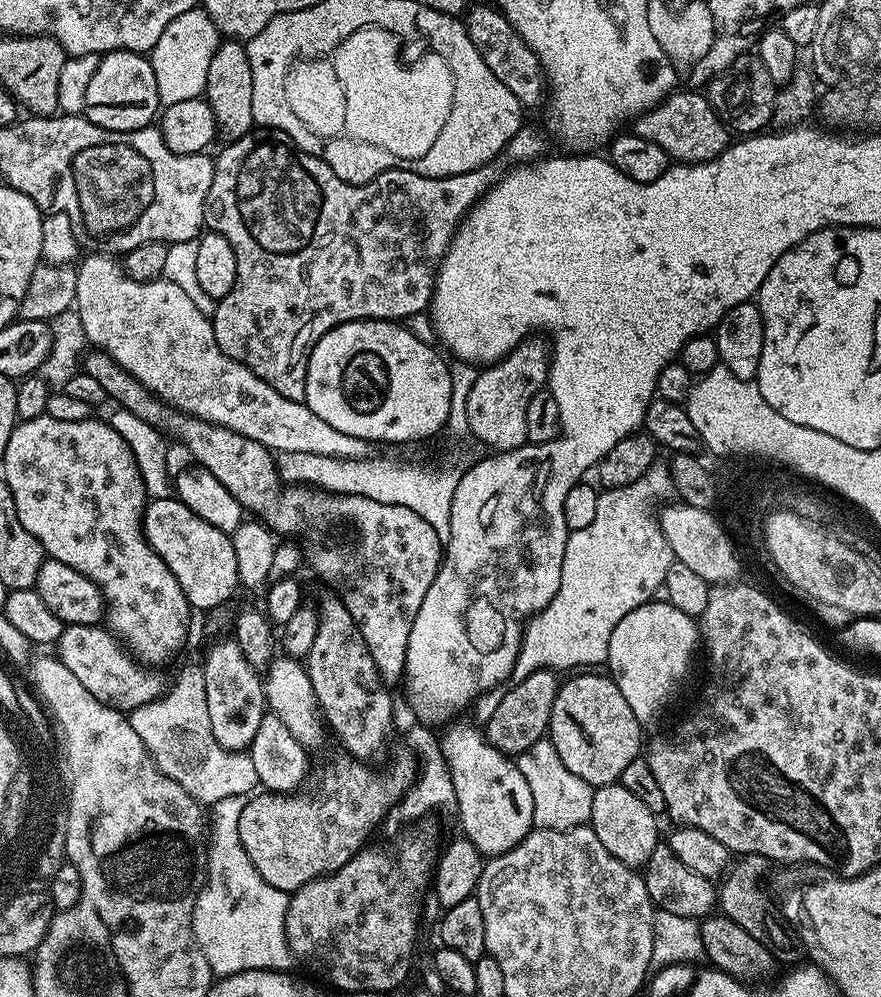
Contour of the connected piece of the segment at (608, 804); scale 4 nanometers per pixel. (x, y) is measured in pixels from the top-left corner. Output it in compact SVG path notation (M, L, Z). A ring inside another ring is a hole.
M602 784L593 791L590 802L590 826L598 834L598 842L614 854L626 866L640 870L650 862L650 854L661 843L662 832L656 825L657 813L646 807L626 786L621 784Z

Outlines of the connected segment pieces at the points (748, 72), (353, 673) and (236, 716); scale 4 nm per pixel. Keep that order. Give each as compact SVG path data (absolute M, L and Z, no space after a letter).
M745 54L728 67L727 72L720 72L715 79L708 82L706 95L718 117L728 125L731 131L742 132L749 136L761 133L764 127L771 125L777 87L762 65L759 55Z
M343 599L324 600L318 604L318 628L314 634L314 646L310 646L306 657L306 669L310 685L313 686L316 695L319 715L330 729L331 735L333 732L340 739L341 746L348 751L345 753L362 764L383 765L390 756L388 743L392 740L392 727L394 727L392 718L394 696L388 693L391 691L380 679L380 671L374 666L370 650L366 650L366 642L362 642L362 634L354 618L350 618L350 610L346 610Z
M235 639L220 640L208 648L208 653L202 658L205 674L207 709L210 710L210 725L214 738L219 746L227 752L243 752L254 742L254 733L266 715L264 686L261 675L242 658L242 650L236 645Z

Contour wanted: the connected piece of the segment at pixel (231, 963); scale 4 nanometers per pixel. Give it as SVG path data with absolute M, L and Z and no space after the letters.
M236 796L211 805L210 831L206 836L208 874L192 911L194 938L202 954L206 954L206 962L210 962L210 970L216 978L250 970L282 972L294 964L286 938L289 893L270 886L270 882L254 870L254 862L250 862L246 850L242 850L242 838L238 838L238 818L245 803L245 797Z

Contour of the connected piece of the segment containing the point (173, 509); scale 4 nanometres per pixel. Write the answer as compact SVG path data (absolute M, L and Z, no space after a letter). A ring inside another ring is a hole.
M171 495L149 499L144 510L142 527L144 539L158 554L158 558L172 571L174 578L179 582L186 594L189 605L193 609L216 608L219 604L226 603L235 592L238 592L240 583L238 561L234 559L234 546L232 545L231 535L203 521L198 514L194 514L190 507L184 505L181 500L173 498Z

